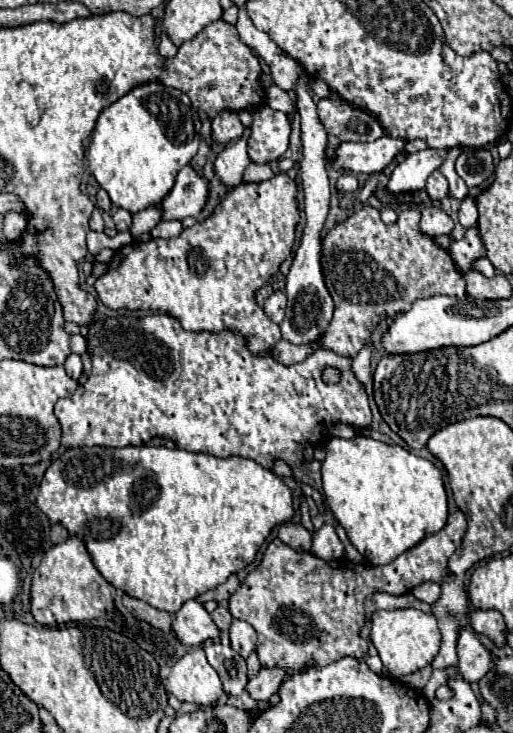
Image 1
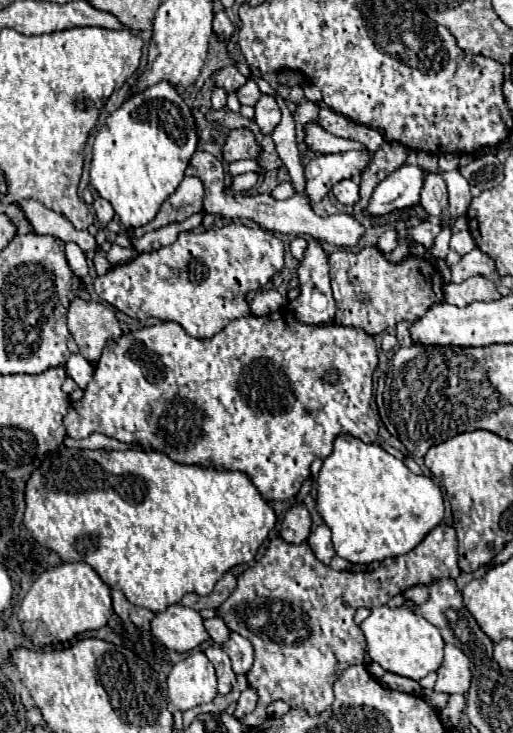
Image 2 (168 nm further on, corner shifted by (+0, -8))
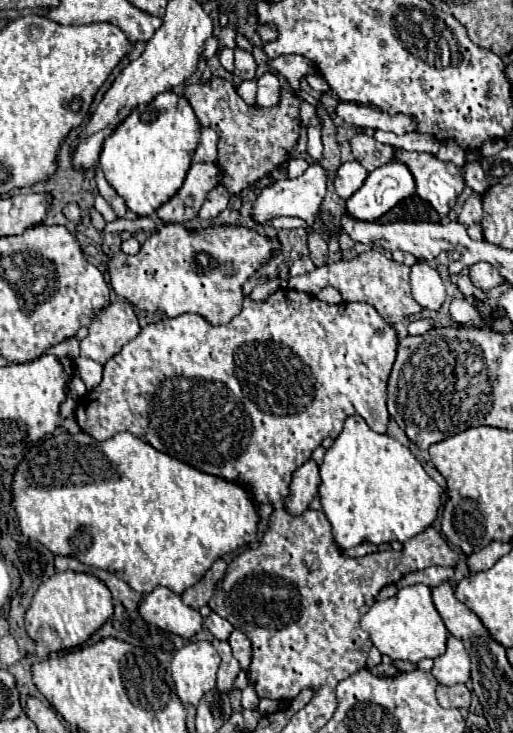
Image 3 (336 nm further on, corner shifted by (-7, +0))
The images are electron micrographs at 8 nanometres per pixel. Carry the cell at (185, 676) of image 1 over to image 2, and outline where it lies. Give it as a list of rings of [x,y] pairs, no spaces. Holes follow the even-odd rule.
[[[195,649],[183,661],[173,665],[167,677],[167,695],[179,711],[187,711],[215,699],[215,669],[203,651]]]

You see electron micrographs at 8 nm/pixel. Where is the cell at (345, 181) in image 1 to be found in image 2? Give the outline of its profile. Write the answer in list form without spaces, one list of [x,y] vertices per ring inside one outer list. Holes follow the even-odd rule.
[[[343,179],[333,185],[333,195],[343,205],[355,205],[359,201],[359,185],[353,179]]]

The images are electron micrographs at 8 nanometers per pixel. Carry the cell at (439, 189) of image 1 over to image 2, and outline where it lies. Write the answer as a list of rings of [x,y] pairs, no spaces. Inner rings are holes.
[[[425,173],[421,187],[421,201],[427,215],[443,215],[447,209],[447,185],[439,173]]]

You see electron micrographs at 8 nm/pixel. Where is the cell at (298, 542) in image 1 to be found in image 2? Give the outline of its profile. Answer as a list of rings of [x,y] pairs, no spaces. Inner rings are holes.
[[[295,503],[287,509],[281,523],[281,537],[289,543],[303,543],[311,533],[311,515],[305,503]]]

